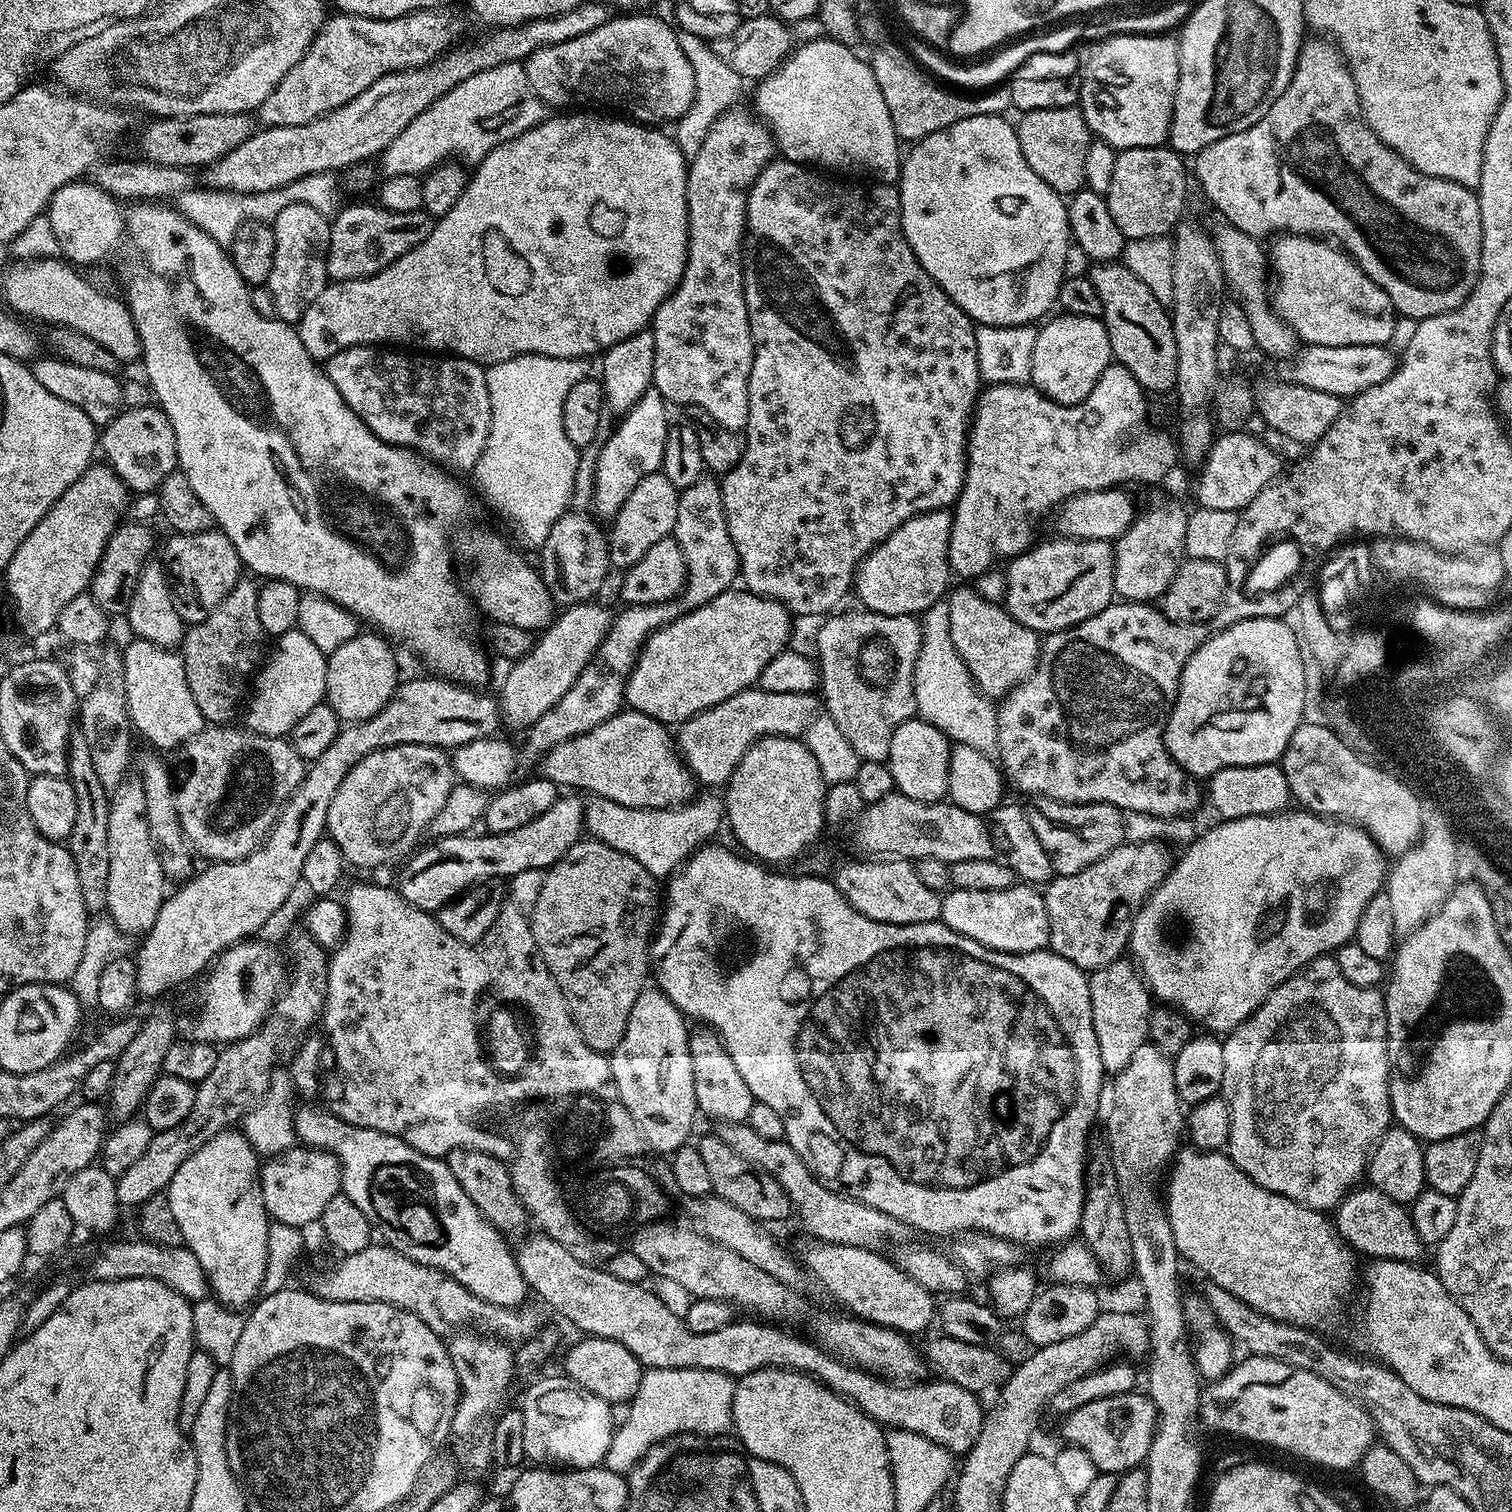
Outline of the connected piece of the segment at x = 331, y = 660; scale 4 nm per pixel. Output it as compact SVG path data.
M372 630L361 631L359 636L350 638L350 642L338 646L338 650L327 653L326 703L338 714L342 722L357 724L366 718L372 718L390 702L401 683L400 668L396 665L396 652L383 635Z

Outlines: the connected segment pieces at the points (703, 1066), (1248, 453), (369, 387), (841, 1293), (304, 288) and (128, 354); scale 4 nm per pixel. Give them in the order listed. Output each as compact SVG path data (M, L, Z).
M711 1030L693 1031L688 1038L690 1046L690 1062L694 1062L694 1092L696 1107L715 1122L725 1124L742 1124L747 1121L754 1103L750 1086L746 1086L742 1074L738 1074L738 1066L734 1066L734 1058L726 1050L719 1036Z
M1228 430L1217 435L1204 463L1199 465L1200 477L1196 480L1196 504L1210 510L1239 513L1248 503L1254 502L1268 484L1281 475L1280 456L1268 444L1245 430Z
M356 344L330 357L326 371L330 382L334 382L334 390L342 394L346 406L350 406L350 410L354 410L354 414L358 414L358 418L362 418L362 422L366 422L366 426L382 442L396 448L412 448L432 463L460 474L471 473L475 469L490 434L488 373L481 365L451 354L413 354L388 346Z
M812 1242L812 1245L802 1255L802 1263L813 1277L820 1279L820 1284L840 1304L845 1304L851 1315L868 1320L871 1324L880 1324L883 1328L895 1328L897 1332L913 1334L912 1332L924 1332L933 1326L937 1319L938 1300L933 1293L926 1290L910 1274L906 1274L896 1264L893 1264L887 1255L871 1248L859 1248L858 1246L842 1246L841 1244L825 1244Z
M299 204L286 206L282 214L271 223L274 230L274 270L270 270L270 278L266 291L272 295L275 315L281 320L299 322L302 314L322 294L328 283L328 247L330 246L329 217L323 216L314 206Z
M60 258L29 259L16 267L20 268L12 268L4 276L4 300L9 305L4 304L13 313L45 320L48 326L73 328L86 334L86 338L94 338L98 346L106 346L122 362L141 359L140 335L127 303L119 295L111 296L95 288L86 277L76 273L79 271L71 263Z

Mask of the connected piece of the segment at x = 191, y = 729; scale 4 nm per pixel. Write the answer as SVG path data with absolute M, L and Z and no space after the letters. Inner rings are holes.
M132 638L129 641L129 644L122 648L124 689L126 690L128 716L132 719L135 735L140 735L146 743L153 744L156 748L179 749L180 745L193 740L206 726L202 710L198 710L198 702L194 702L194 694L190 694L190 682L186 682L183 655L171 647L155 644L149 640Z

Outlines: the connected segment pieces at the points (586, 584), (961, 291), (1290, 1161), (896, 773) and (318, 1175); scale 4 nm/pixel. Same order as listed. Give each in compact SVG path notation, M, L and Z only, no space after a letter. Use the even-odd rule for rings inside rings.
M587 511L585 512L565 512L558 518L558 522L554 522L554 526L550 526L546 542L538 548L538 571L550 590L553 603L562 608L595 601L596 591L603 586L604 579L607 578L608 572L610 573L605 529L600 529L601 525Z
M1003 115L962 118L954 126L915 141L909 152L907 149L898 181L902 230L922 270L977 325L1035 325L1053 311L1052 304L1054 308L1066 275L1064 267L1070 249L1068 206L1061 193L1046 186L1030 170L1013 121L1004 119L1008 118Z
M1335 955L1319 956L1311 960L1305 968L1295 972L1289 980L1282 982L1258 1006L1258 1010L1250 1018L1246 1018L1234 1031L1223 1037L1226 1050L1226 1074L1224 1075L1223 1099L1228 1106L1230 1130L1226 1155L1240 1167L1258 1186L1271 1192L1283 1192L1299 1204L1317 1210L1332 1210L1348 1195L1349 1191L1365 1179L1368 1157L1372 1155L1376 1143L1393 1127L1392 1107L1388 1093L1388 1056L1387 1056L1387 1012L1384 1009L1385 993L1379 987L1363 988L1354 986L1354 982L1346 982L1338 970Z
M919 718L902 722L902 726L894 730L894 738L890 738L890 754L886 761L896 783L895 791L918 802L941 803L948 795L949 751L948 737L942 734L942 730L930 726L930 722Z
M293 1146L279 1156L263 1161L260 1189L262 1202L275 1223L304 1230L307 1224L315 1225L319 1221L330 1198L341 1195L340 1163L333 1152L326 1152L322 1148Z

